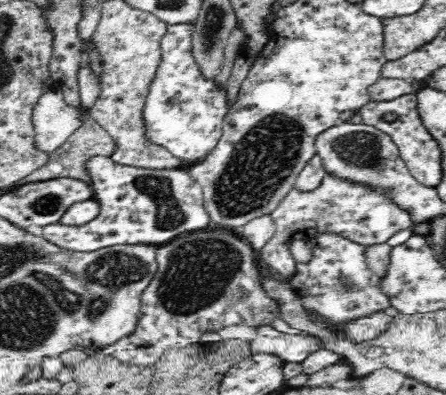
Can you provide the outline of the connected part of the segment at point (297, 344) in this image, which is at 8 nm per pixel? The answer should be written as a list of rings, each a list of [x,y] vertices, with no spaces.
[[[267,325],[257,328],[257,334],[250,341],[252,355],[269,354],[279,357],[284,363],[302,363],[310,354],[323,349],[318,337],[287,335]]]

